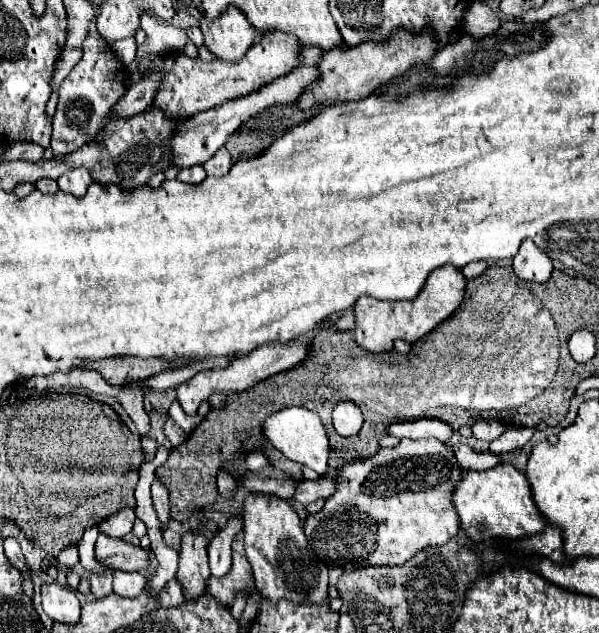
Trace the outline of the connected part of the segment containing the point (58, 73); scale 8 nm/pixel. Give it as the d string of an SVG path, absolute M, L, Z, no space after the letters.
M65 48L65 50L61 52L61 58L57 60L57 68L55 68L53 84L51 84L53 90L59 88L59 84L61 84L63 78L71 72L71 68L79 62L79 58L81 58L81 48Z

